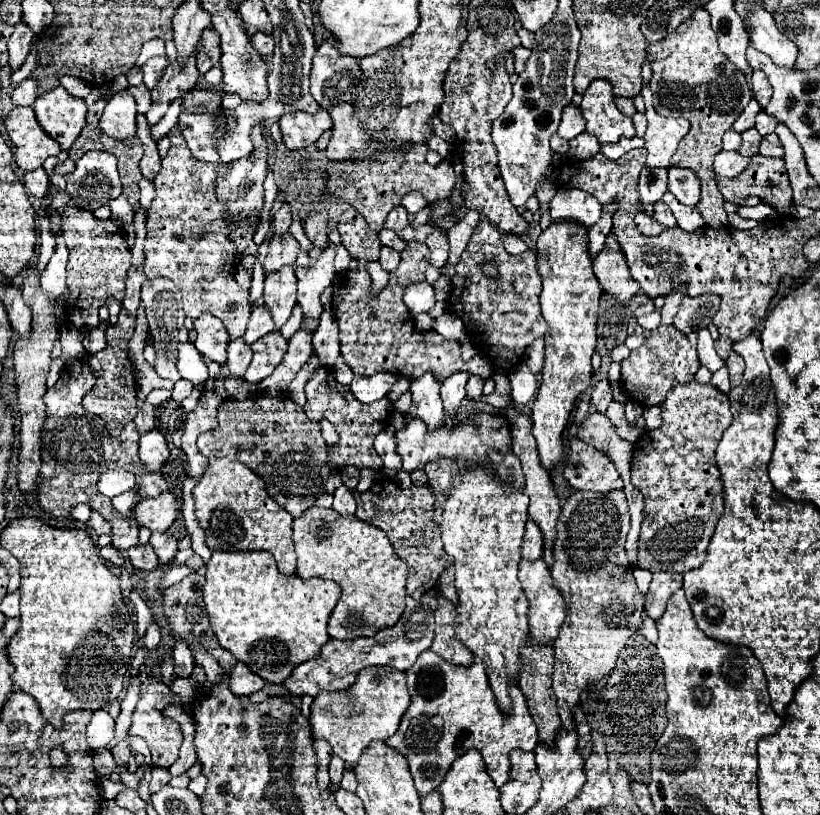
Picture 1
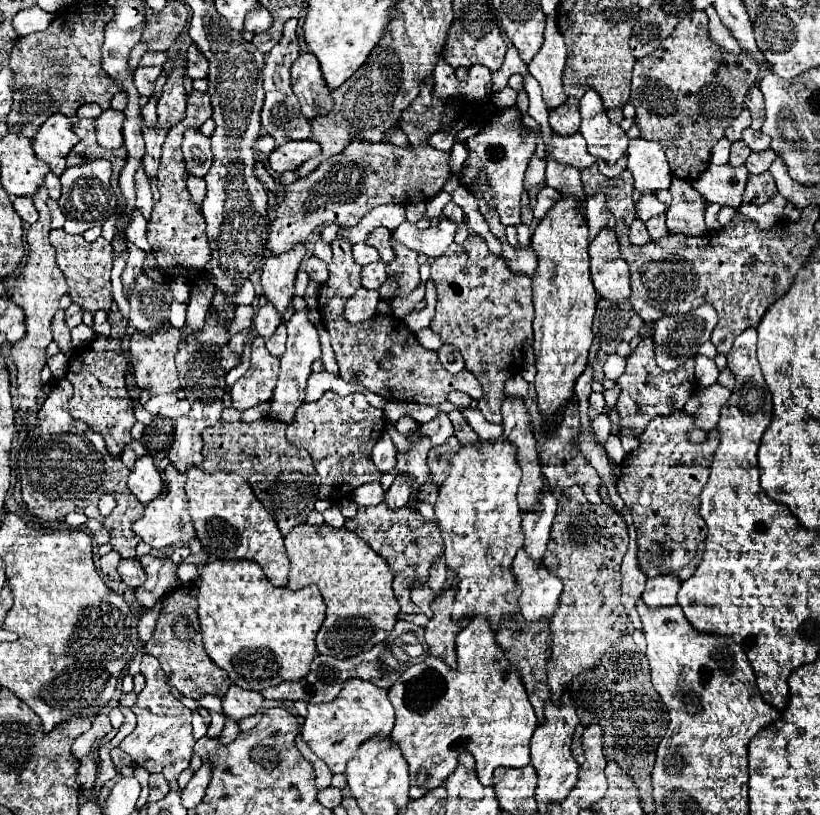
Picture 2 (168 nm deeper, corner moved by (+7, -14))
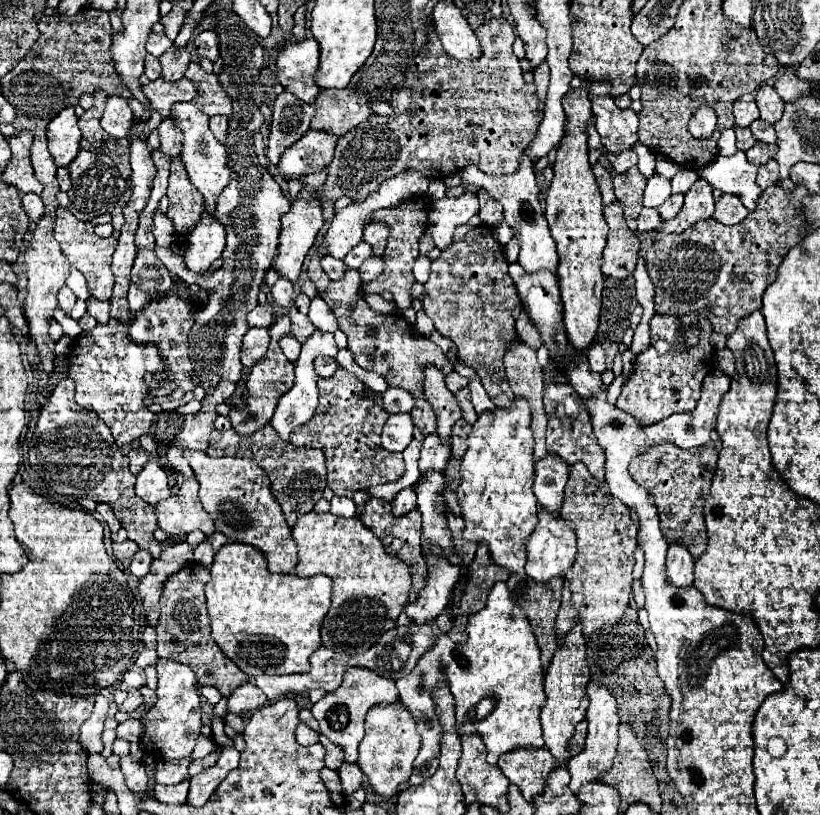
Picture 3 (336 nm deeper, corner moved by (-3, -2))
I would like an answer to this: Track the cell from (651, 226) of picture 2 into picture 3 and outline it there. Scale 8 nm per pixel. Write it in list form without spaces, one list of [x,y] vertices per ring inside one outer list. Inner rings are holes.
[[[673,194],[657,210],[659,210],[659,214],[661,214],[663,220],[669,220],[669,218],[673,218],[681,210],[681,204],[683,204],[683,194]]]

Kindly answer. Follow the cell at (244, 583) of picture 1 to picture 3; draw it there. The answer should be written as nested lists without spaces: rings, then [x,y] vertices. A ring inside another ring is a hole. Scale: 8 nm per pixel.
[[[237,542],[225,544],[215,554],[215,562],[209,572],[211,580],[205,584],[205,596],[211,632],[225,656],[251,678],[261,674],[309,672],[309,656],[321,646],[321,622],[331,602],[331,578],[325,574],[313,578],[301,578],[297,574],[273,574],[269,572],[267,558],[261,554],[261,550]]]

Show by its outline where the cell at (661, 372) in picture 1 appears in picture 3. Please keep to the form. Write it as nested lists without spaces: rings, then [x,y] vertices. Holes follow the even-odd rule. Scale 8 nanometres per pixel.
[[[703,334],[701,344],[685,354],[667,354],[659,356],[653,346],[641,352],[635,358],[635,372],[629,382],[625,382],[623,392],[617,400],[617,408],[629,412],[641,426],[655,424],[675,412],[693,412],[695,404],[701,396],[701,382],[711,370],[713,348],[709,344],[709,336]]]

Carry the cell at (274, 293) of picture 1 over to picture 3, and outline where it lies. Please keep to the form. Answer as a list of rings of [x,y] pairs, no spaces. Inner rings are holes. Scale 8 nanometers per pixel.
[[[297,198],[291,204],[291,210],[281,218],[279,252],[273,262],[273,268],[281,278],[289,278],[291,282],[299,280],[305,256],[321,226],[323,214],[319,200],[313,202],[313,198]]]

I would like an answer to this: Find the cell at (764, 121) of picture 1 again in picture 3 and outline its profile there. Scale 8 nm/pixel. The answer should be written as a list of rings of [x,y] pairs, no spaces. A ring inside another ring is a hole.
[[[761,118],[759,120],[755,120],[751,126],[751,132],[753,132],[753,136],[759,140],[759,142],[775,142],[775,138],[777,138],[777,134],[775,134],[775,128],[769,124],[769,122],[763,122]]]

